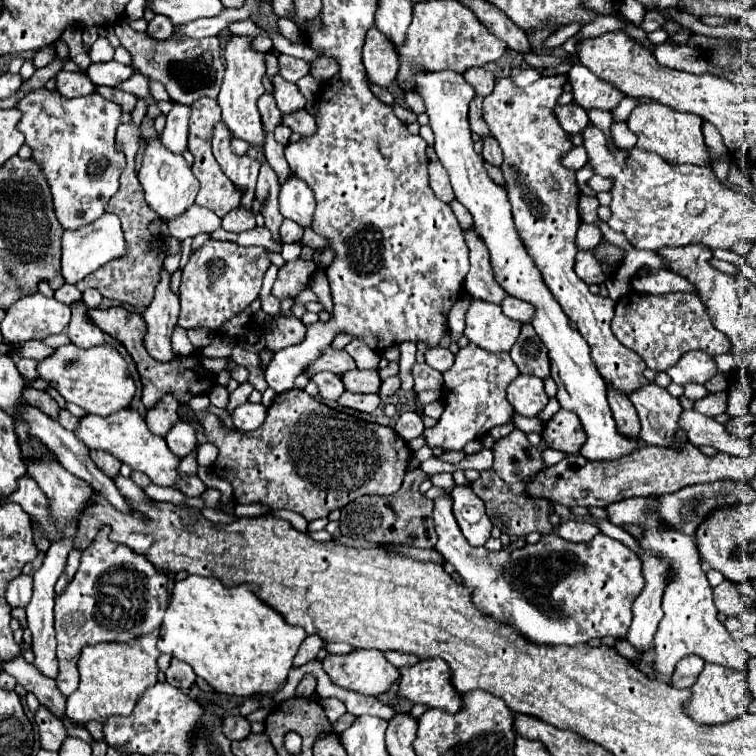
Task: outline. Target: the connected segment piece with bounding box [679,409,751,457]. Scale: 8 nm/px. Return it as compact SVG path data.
M687 409L681 413L679 429L685 431L687 441L693 443L695 447L713 445L717 451L739 455L739 457L747 457L747 453L751 453L745 439L727 435L727 431L721 423L717 423L715 419L711 419L707 415L697 413L695 409Z

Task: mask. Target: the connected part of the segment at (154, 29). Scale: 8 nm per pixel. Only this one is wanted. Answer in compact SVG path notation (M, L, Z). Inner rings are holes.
M155 15L151 21L149 21L149 27L147 27L147 33L155 39L167 39L171 33L173 33L173 23L165 17L165 15Z

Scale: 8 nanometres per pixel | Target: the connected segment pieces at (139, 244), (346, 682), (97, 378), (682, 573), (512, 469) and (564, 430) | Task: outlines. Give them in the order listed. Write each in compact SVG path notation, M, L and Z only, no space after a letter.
M139 99L132 111L132 122L121 124L117 129L116 141L119 141L119 147L123 149L123 153L127 153L127 169L123 171L119 191L115 193L115 197L111 197L111 201L107 205L107 211L115 213L121 219L127 249L131 249L131 257L125 257L123 261L111 261L111 265L103 265L103 269L97 269L95 273L87 275L83 281L77 283L77 287L81 291L87 289L87 287L95 287L95 289L101 291L103 297L119 299L119 301L131 303L133 307L139 307L139 309L145 309L153 301L155 285L159 283L159 271L161 271L161 265L163 265L163 259L165 259L165 247L155 245L155 243L159 243L159 237L153 237L147 231L147 225L157 217L155 217L155 211L147 205L141 183L135 175L135 153L137 153L139 143L144 138L140 124L145 117L145 113L147 113L147 101Z
M373 649L327 655L323 659L323 669L335 685L363 695L385 693L389 685L399 679L397 667L385 659L385 653Z
M73 343L59 347L53 355L37 363L37 373L51 387L55 387L65 401L83 407L87 413L109 417L121 409L127 409L135 397L135 381L127 369L121 353L109 345L95 345L93 349L81 349Z
M629 497L605 507L609 521L617 527L639 525L643 529L637 543L643 551L659 555L661 561L667 563L669 583L663 595L663 619L659 623L659 633L655 633L655 669L659 677L667 679L673 673L673 667L687 655L699 655L707 663L719 663L725 667L733 667L747 675L747 659L749 655L741 649L723 623L717 619L717 609L713 605L713 587L707 581L707 573L703 569L703 561L697 551L697 543L693 535L687 535L679 529L673 529L663 523L659 517L659 497Z
M513 429L507 437L499 439L493 447L493 469L507 483L517 483L537 475L545 463L541 461L541 447L531 447L521 429Z
M559 409L545 423L543 441L551 449L559 449L563 453L579 453L579 449L587 441L587 433L583 431L583 425L575 413Z

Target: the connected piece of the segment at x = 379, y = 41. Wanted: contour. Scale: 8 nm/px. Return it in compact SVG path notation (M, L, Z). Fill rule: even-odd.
M377 27L369 29L365 47L363 47L363 65L367 69L367 77L371 83L379 87L389 87L399 73L397 51Z

